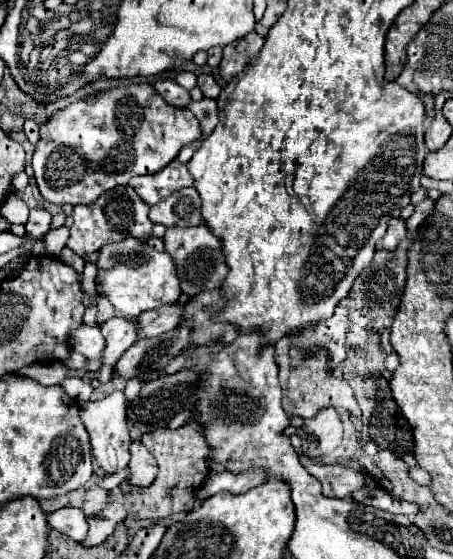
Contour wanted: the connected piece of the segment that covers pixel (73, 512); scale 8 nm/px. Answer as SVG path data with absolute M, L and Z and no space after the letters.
M63 507L63 509L47 515L47 525L75 541L83 541L87 535L87 527L89 527L85 513L75 507Z

